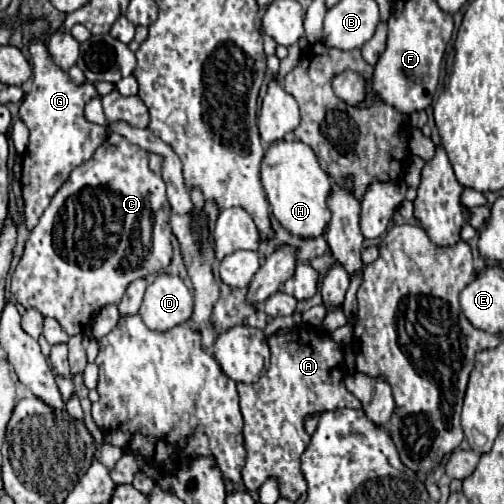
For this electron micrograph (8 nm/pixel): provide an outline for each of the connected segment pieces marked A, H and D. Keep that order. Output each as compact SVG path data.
M296 328L286 334L268 338L272 362L258 382L238 382L240 412L244 418L244 448L246 464L242 480L246 490L256 492L266 478L276 476L280 494L298 500L306 492L306 480L300 472L300 454L308 446L310 436L304 432L304 418L314 412L336 408L360 408L362 404L344 388L344 350L326 332L312 328Z
M292 138L270 144L260 164L260 176L270 202L270 210L288 232L300 238L316 238L326 232L330 220L326 198L332 184L308 144Z
M160 272L146 288L140 316L148 328L164 332L188 320L192 314L192 300L194 296L182 278Z

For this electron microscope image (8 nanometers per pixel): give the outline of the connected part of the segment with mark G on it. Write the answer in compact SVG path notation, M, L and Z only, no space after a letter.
M34 42L30 46L32 56L32 88L24 96L20 106L20 118L30 128L30 142L22 156L22 194L26 202L26 228L32 230L38 224L44 208L52 196L68 180L70 172L82 162L90 160L92 152L106 140L106 126L92 124L84 118L84 106L90 98L98 96L92 84L76 86L66 72L60 72L46 52L46 46Z

